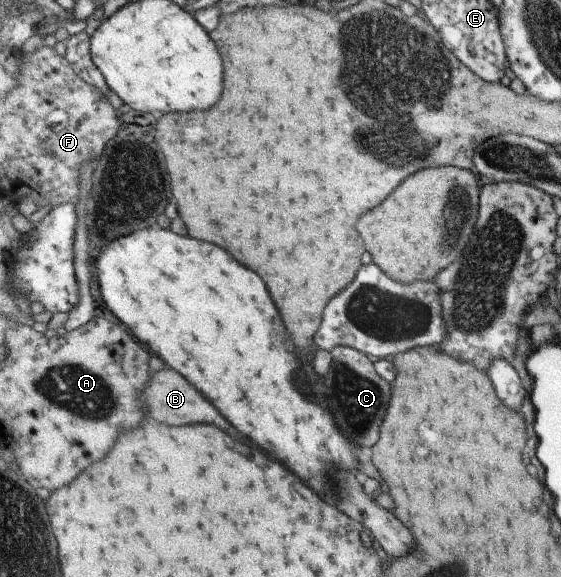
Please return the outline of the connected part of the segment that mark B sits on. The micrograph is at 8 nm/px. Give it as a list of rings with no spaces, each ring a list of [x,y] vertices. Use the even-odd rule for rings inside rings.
[[[164,368],[158,372],[152,372],[152,380],[147,382],[147,387],[144,389],[142,400],[144,406],[148,410],[148,416],[154,420],[160,420],[164,424],[172,424],[172,426],[186,426],[186,424],[200,424],[200,422],[208,422],[214,424],[216,418],[216,426],[230,430],[230,422],[216,410],[214,404],[210,404],[184,376],[180,376],[178,372]]]

